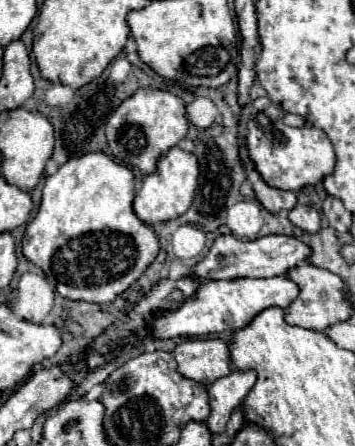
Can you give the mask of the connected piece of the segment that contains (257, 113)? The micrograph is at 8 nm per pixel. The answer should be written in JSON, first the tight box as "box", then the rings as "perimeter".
{"box":[247,97,335,191],"perimeter":[[[259,97],[251,103],[247,121],[247,151],[253,159],[261,177],[277,189],[299,191],[307,185],[317,185],[325,179],[325,175],[333,173],[335,167],[335,151],[327,135],[317,127],[287,127],[283,119],[283,109],[275,105],[269,97]]]}

